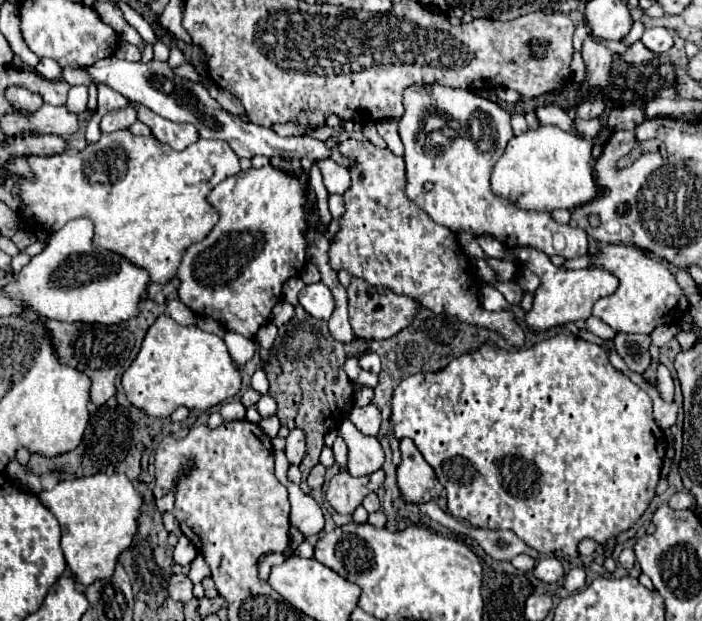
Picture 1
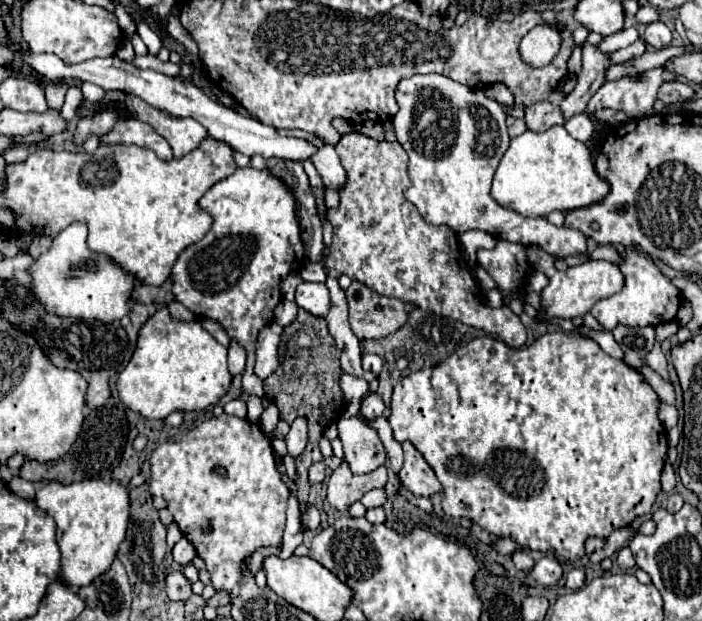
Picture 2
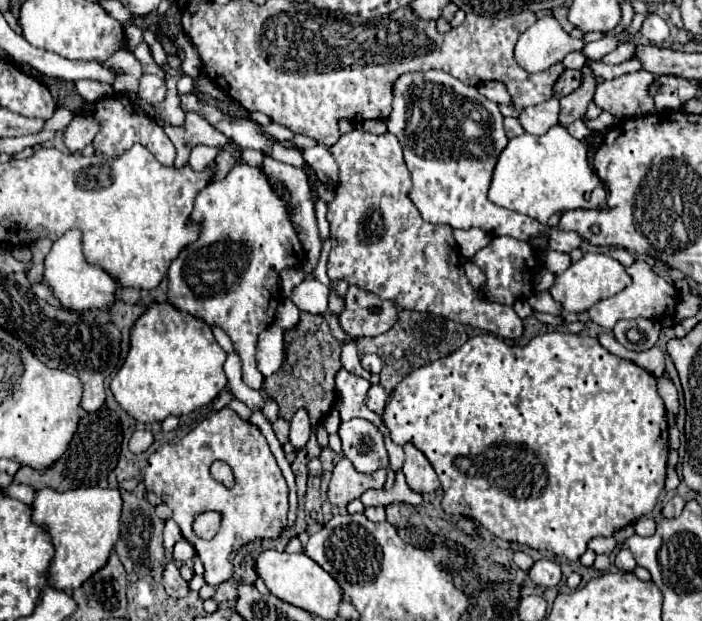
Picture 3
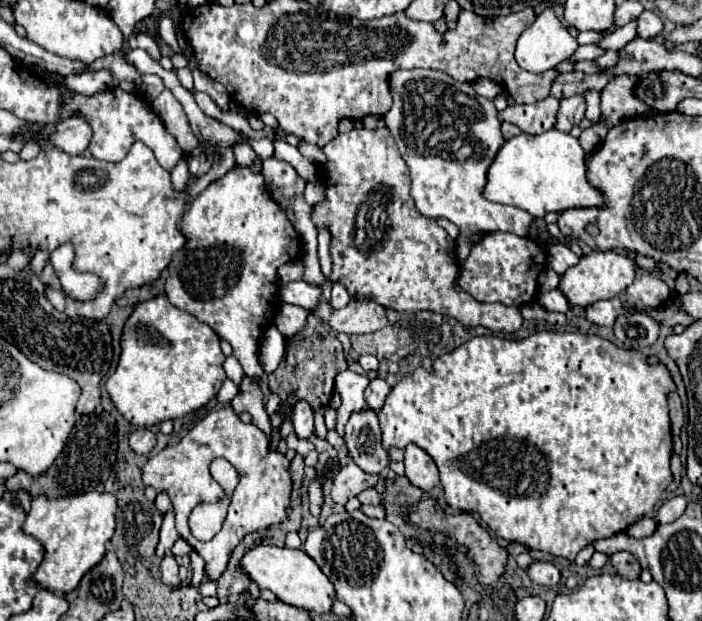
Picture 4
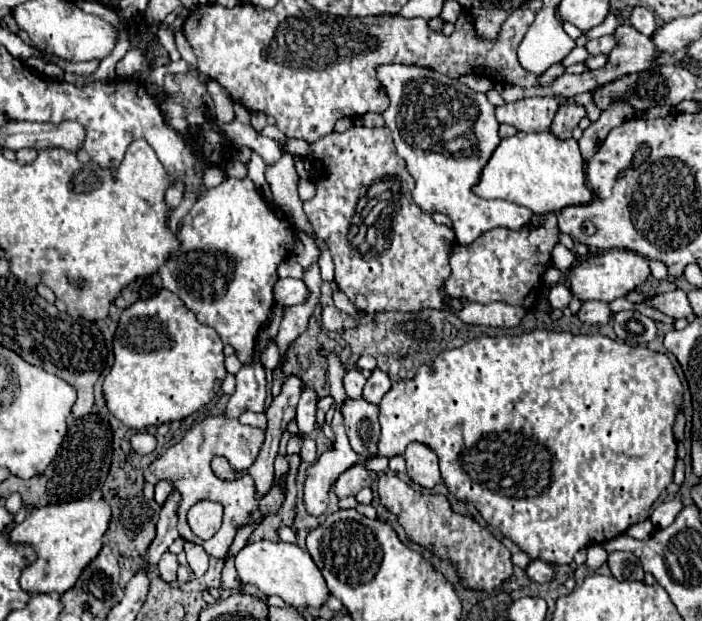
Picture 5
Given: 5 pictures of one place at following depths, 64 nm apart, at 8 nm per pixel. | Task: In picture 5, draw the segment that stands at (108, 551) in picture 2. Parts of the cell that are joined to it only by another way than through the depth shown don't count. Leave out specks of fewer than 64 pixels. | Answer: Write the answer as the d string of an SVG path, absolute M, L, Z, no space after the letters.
M82 498L64 504L50 504L32 510L26 516L26 520L10 532L12 542L26 542L36 552L36 560L28 564L20 574L20 588L28 594L36 592L64 594L68 588L72 588L82 568L100 552L102 536L108 528L110 518L112 512L108 502L92 498Z

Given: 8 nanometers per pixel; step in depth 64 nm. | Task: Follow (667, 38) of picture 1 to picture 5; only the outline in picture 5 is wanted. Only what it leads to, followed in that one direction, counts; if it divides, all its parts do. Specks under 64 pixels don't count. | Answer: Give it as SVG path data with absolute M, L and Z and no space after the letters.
M634 6L632 8L632 14L630 14L630 22L634 24L636 30L640 30L642 34L646 36L652 36L658 22L656 22L656 16L650 8L644 8L644 6Z

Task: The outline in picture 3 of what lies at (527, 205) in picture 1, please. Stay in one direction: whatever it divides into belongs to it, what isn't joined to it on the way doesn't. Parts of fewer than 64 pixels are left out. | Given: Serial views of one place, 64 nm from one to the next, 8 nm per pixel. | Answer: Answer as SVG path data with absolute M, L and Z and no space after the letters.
M552 126L542 136L522 134L502 150L488 190L488 200L532 216L546 224L548 216L576 208L604 208L606 190L588 162L588 148L562 126Z

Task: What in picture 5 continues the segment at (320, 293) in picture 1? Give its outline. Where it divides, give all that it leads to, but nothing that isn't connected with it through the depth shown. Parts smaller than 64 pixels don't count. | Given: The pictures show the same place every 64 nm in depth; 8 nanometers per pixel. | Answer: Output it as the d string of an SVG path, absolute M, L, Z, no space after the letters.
M280 278L274 288L274 300L278 306L294 306L306 300L306 286L296 278Z

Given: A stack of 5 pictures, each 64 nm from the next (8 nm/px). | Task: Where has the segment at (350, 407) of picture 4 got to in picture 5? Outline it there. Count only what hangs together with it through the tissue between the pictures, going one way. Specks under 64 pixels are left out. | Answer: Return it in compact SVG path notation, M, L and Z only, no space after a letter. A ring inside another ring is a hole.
M348 370L346 372L344 388L346 388L346 396L348 398L360 398L364 384L366 384L366 378L358 370ZM339 406L334 412L332 420L334 430L334 444L330 450L322 452L322 456L306 468L304 476L304 506L310 516L320 516L326 512L328 506L328 492L336 478L348 470L350 466L362 462L364 458L352 450L348 436L344 432L344 422Z

